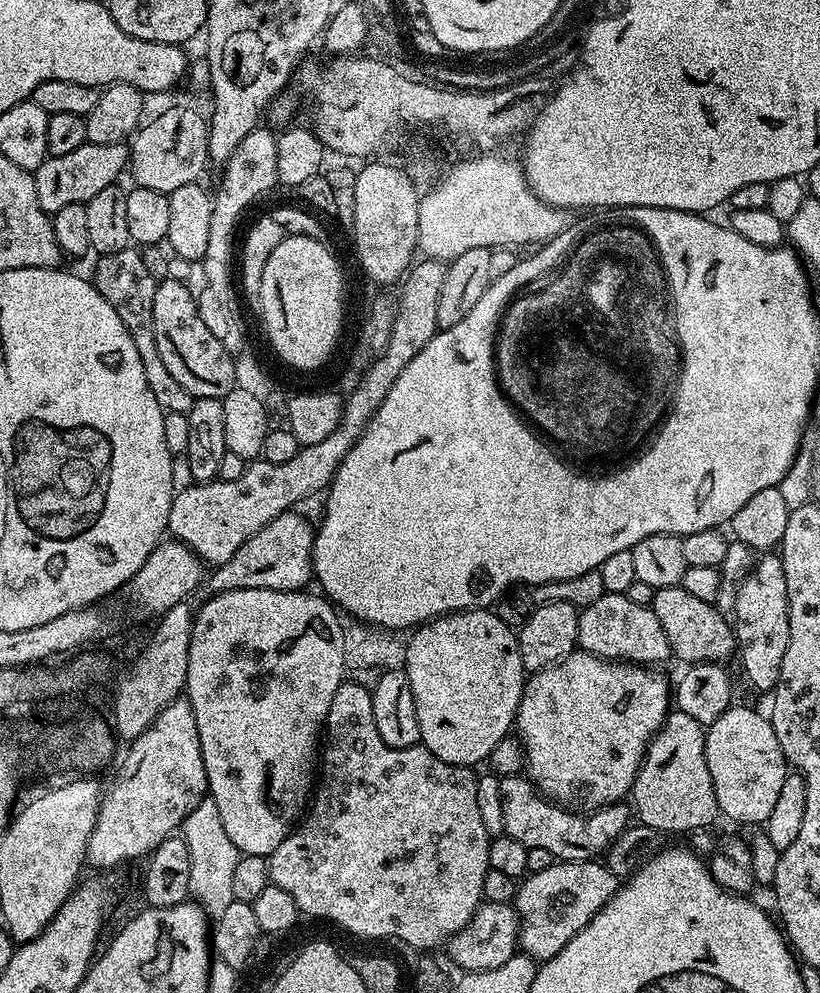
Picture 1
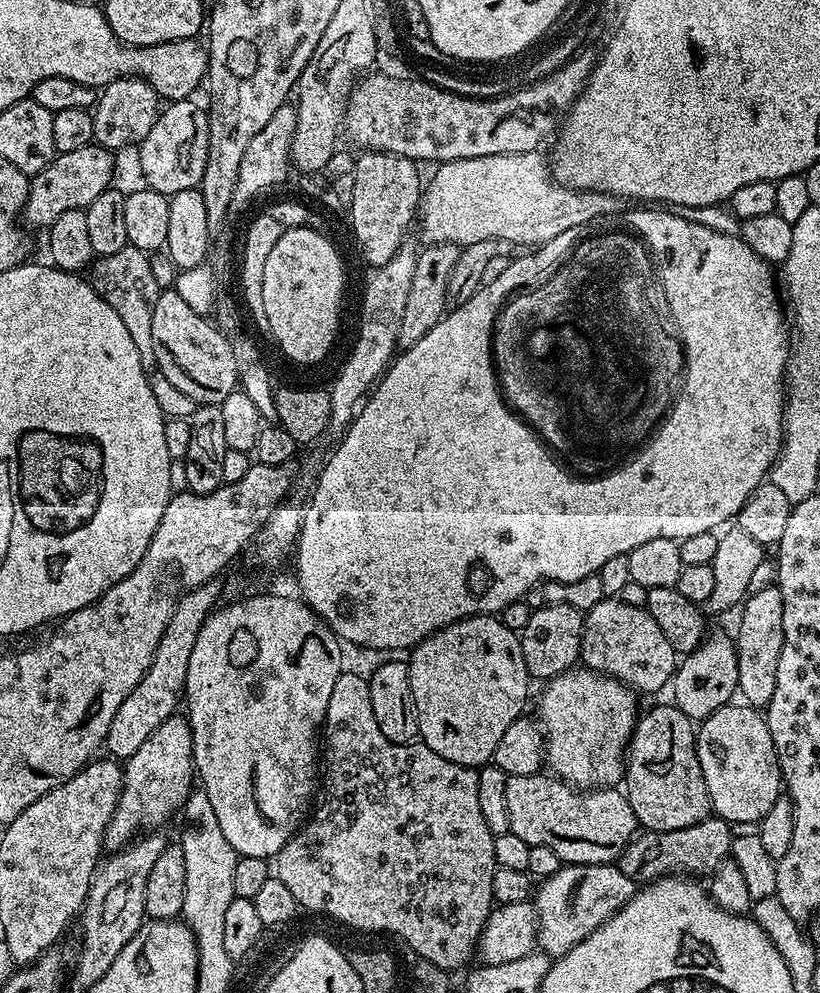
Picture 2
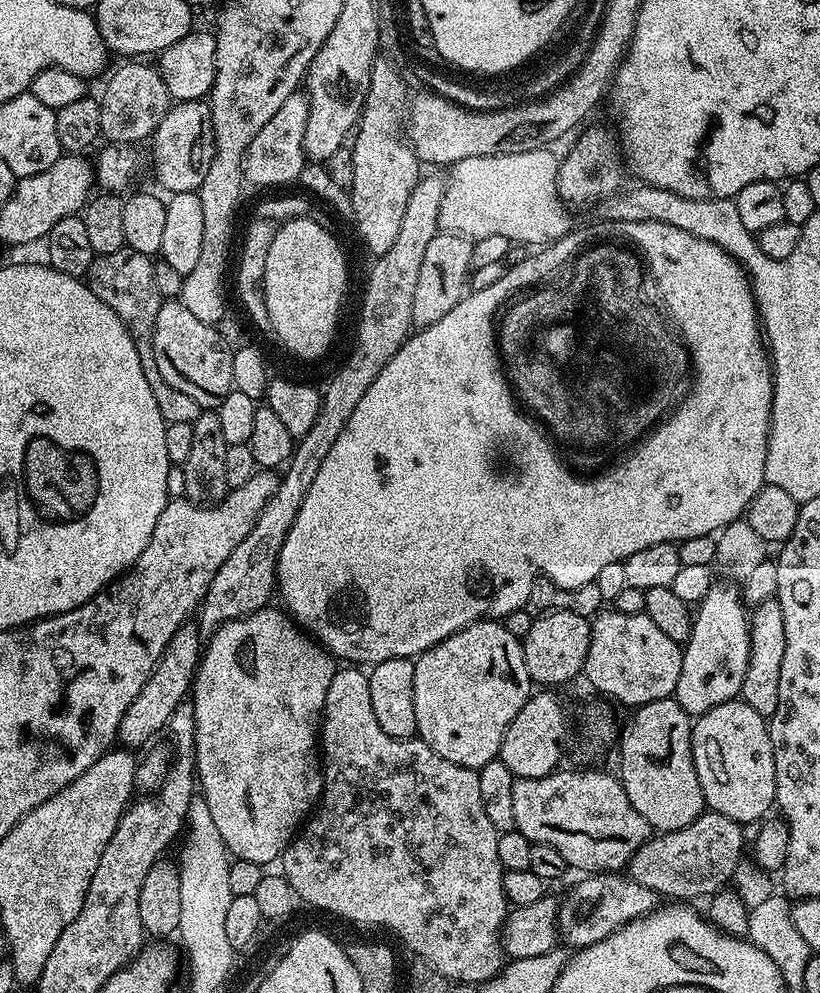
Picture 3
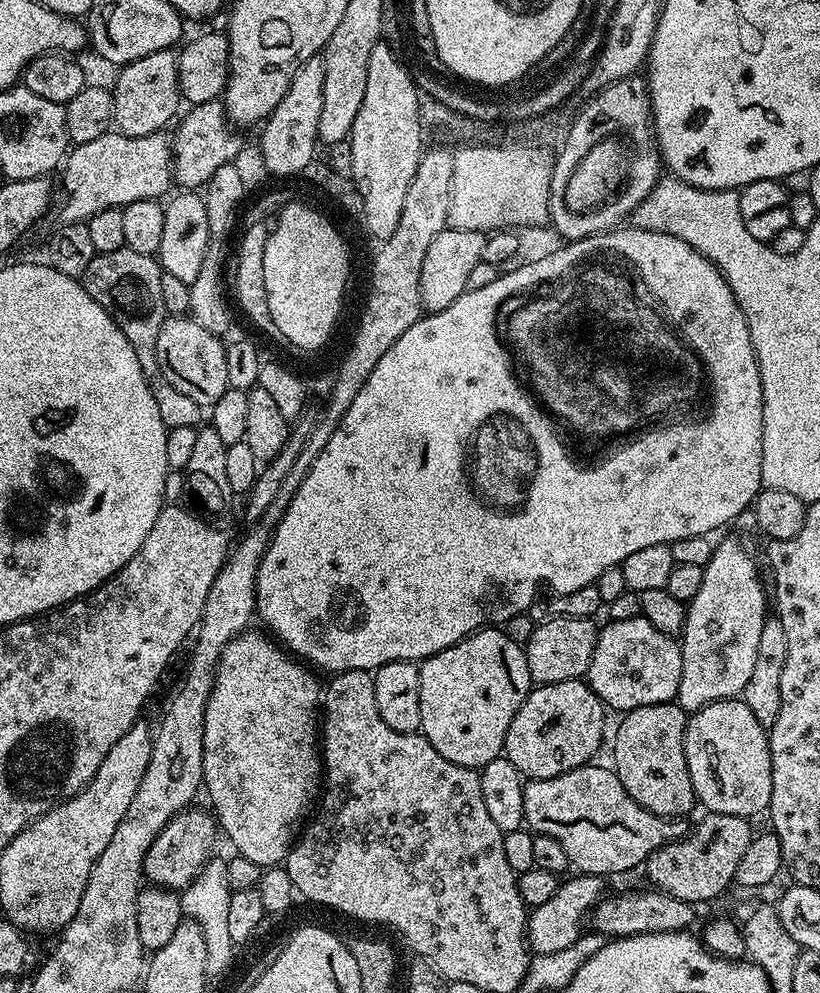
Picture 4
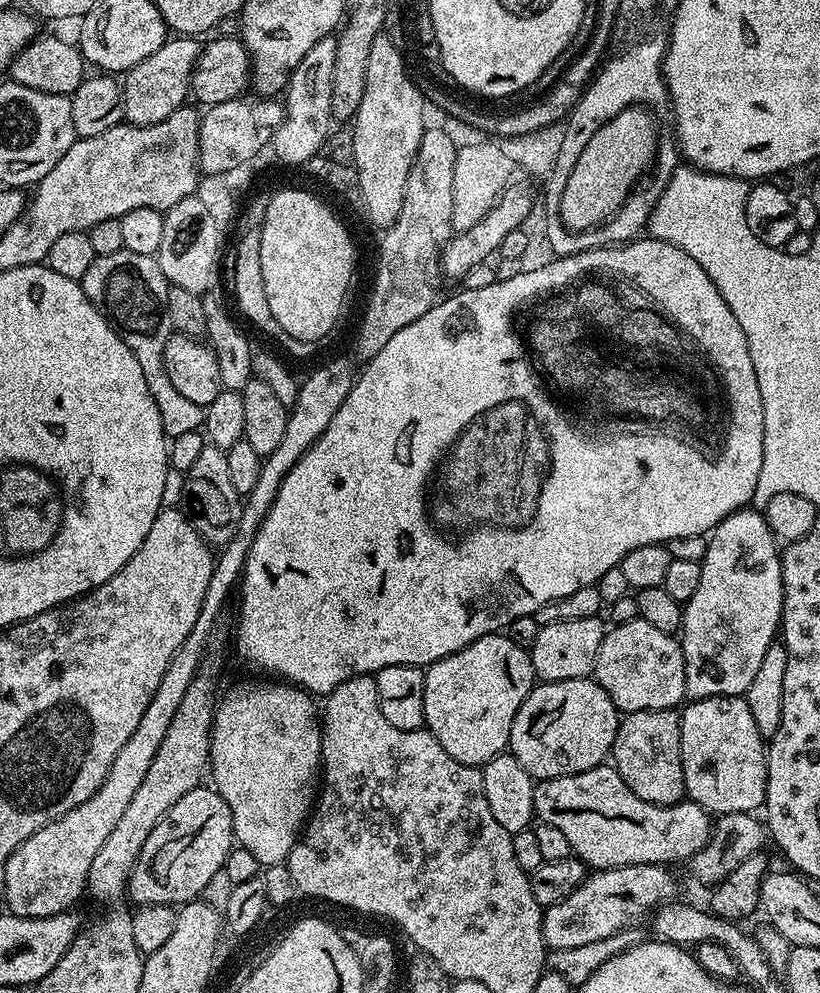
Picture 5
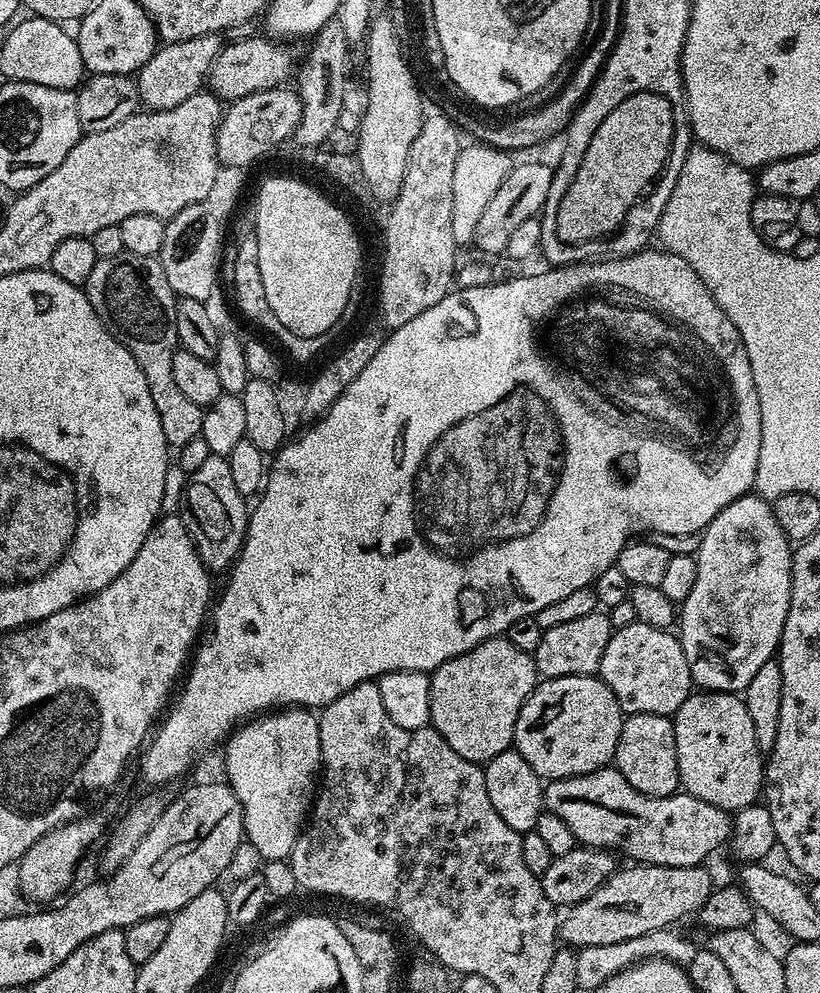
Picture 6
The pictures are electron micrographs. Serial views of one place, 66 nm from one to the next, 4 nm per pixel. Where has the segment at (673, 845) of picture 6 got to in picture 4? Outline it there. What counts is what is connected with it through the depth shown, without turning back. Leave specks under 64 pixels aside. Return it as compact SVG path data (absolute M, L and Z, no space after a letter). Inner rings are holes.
M589 762L583 768L572 768L566 774L558 774L554 778L528 780L522 794L522 806L525 825L533 833L550 834L550 838L557 839L562 850L566 850L569 865L576 868L577 873L586 876L609 878L619 872L628 872L631 868L639 869L650 853L663 844L679 840L686 832L683 819L659 816L638 806L638 802L626 794L615 771L608 766L599 768L596 762Z

